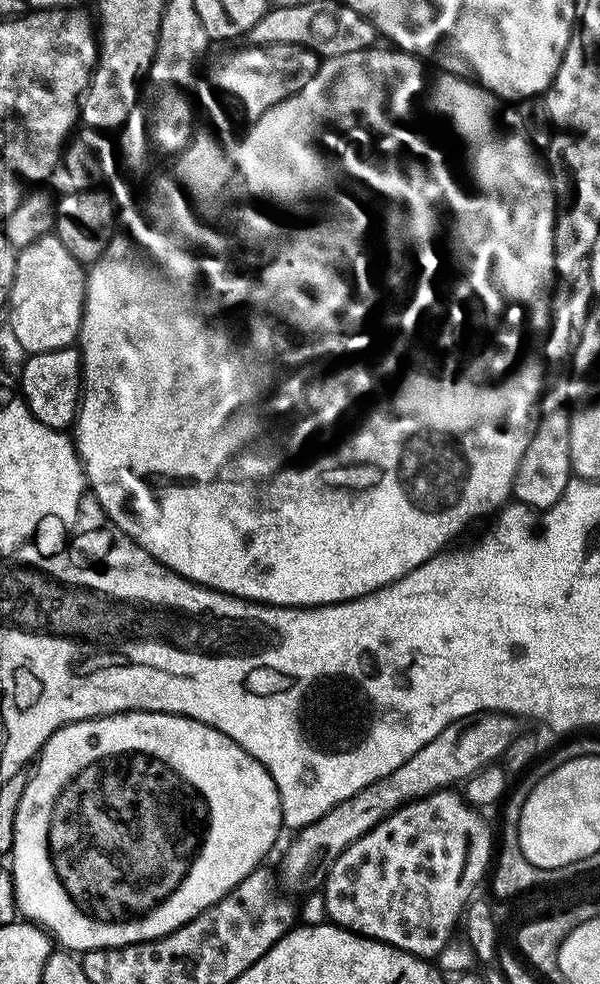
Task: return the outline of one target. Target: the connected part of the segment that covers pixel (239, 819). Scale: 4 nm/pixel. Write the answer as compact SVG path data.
M115 712L112 716L97 716L94 720L79 720L73 724L66 725L65 728L59 728L44 743L43 748L40 749L34 761L34 767L36 769L31 769L28 781L26 782L26 790L22 790L22 802L18 802L18 814L14 818L14 842L12 843L10 853L10 861L12 860L10 871L12 873L14 894L16 895L16 910L25 921L43 928L45 933L61 949L71 950L77 954L83 954L95 948L125 948L127 944L141 944L144 940L156 940L159 936L165 936L174 930L178 930L182 925L189 924L198 914L202 914L210 906L217 904L227 892L234 890L234 886L241 884L255 868L261 867L265 863L264 855L275 846L276 839L279 838L280 832L282 833L280 795L276 789L274 778L270 778L270 774L261 764L246 750L242 750L242 746L234 743L229 736L214 730L210 726L206 726L202 722L191 720L185 716L172 716L168 712Z

